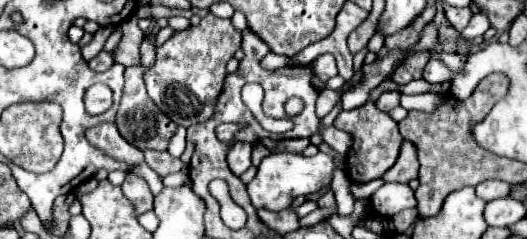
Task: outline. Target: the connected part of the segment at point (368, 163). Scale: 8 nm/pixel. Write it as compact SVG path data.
M373 100L365 102L357 110L341 110L341 114L335 120L335 126L351 134L353 138L353 146L349 148L349 154L345 158L345 174L351 182L363 184L373 178L381 178L395 164L403 138L399 134L397 122L387 112L377 110Z

